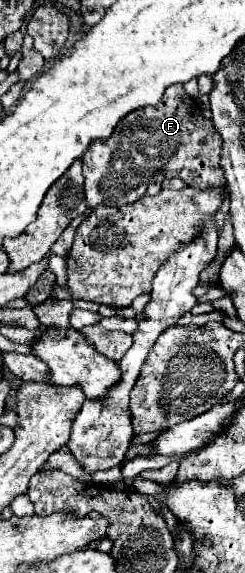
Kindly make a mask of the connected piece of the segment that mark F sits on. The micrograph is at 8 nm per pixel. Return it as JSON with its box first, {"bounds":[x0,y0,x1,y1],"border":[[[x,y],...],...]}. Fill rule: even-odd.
{"bounds":[82,84,224,208],"border":[[[182,84],[168,86],[164,92],[164,98],[160,100],[160,106],[144,106],[144,110],[134,110],[132,114],[124,116],[124,122],[116,126],[112,132],[112,138],[108,142],[92,142],[88,148],[88,156],[82,158],[84,178],[86,178],[86,202],[88,208],[96,208],[100,204],[108,206],[122,206],[132,204],[140,200],[152,182],[162,182],[166,178],[180,178],[188,186],[196,188],[212,188],[212,186],[224,186],[224,174],[218,164],[220,156],[220,136],[212,128],[212,122],[202,116],[200,106],[196,100],[192,100]]]}

